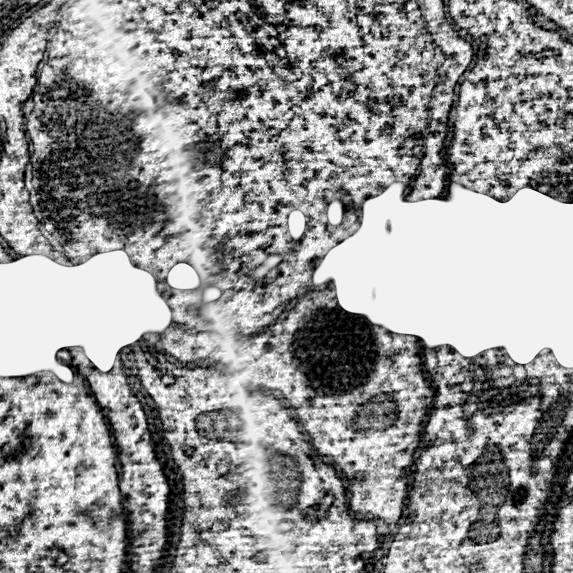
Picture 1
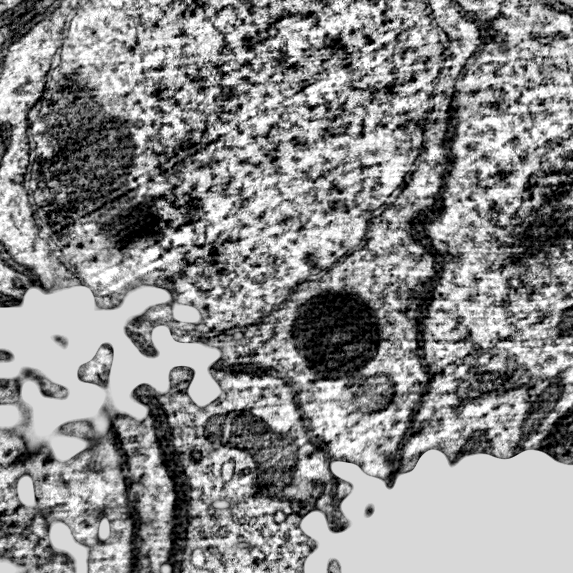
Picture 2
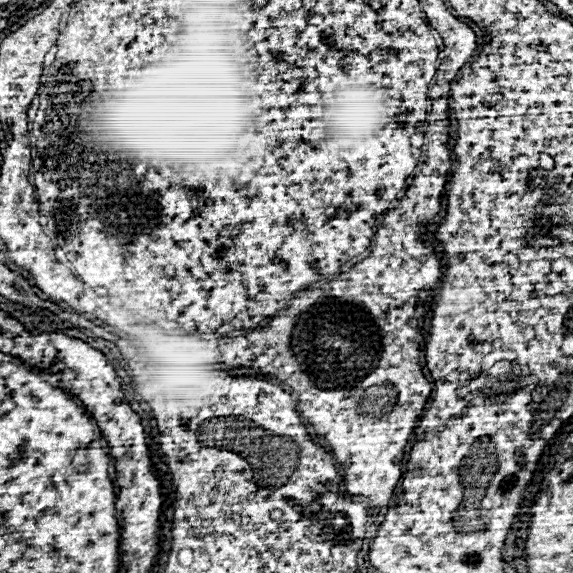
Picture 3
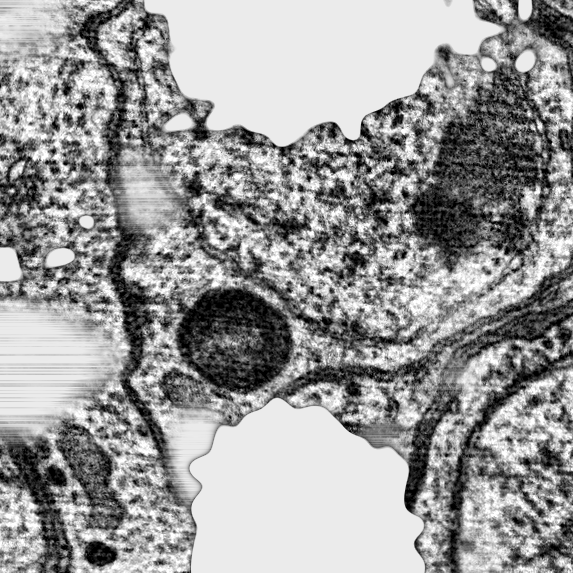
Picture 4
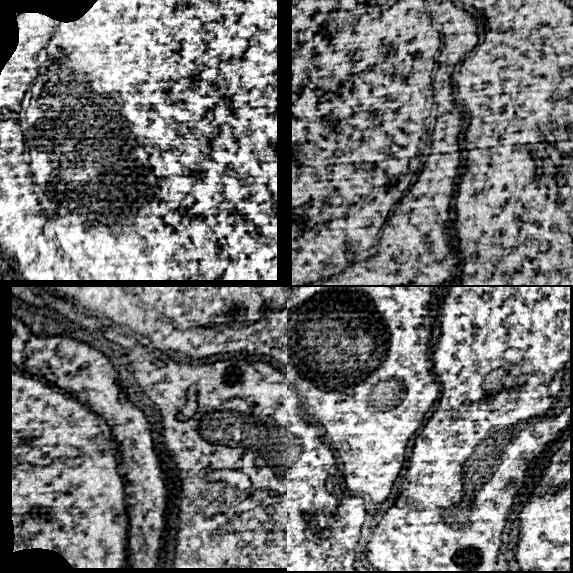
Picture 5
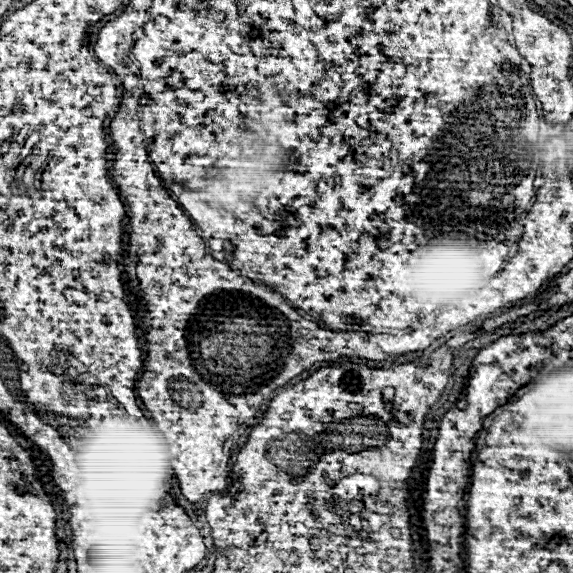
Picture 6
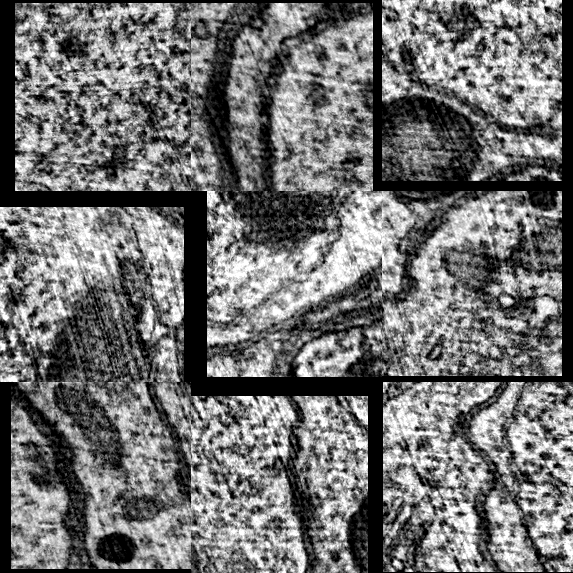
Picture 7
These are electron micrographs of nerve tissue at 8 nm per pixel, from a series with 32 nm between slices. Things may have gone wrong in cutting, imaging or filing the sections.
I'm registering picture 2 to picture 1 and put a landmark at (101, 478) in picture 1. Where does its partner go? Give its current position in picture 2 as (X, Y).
(112, 481)

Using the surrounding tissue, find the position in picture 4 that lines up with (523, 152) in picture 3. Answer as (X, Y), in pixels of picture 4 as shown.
(41, 158)

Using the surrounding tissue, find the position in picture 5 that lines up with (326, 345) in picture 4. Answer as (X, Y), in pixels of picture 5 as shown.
(264, 333)

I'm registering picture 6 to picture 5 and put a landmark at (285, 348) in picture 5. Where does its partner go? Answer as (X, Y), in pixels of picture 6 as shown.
(300, 356)

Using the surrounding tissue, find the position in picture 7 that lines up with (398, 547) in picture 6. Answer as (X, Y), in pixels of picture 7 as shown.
(201, 166)

